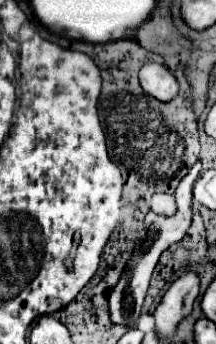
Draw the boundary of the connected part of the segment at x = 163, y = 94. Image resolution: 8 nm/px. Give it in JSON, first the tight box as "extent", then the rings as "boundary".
{"extent":[140,64,180,102],"boundary":[[[164,64],[142,66],[140,68],[140,84],[150,96],[154,96],[162,102],[170,102],[178,94],[178,88],[180,88],[176,76]]]}

